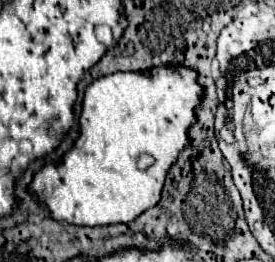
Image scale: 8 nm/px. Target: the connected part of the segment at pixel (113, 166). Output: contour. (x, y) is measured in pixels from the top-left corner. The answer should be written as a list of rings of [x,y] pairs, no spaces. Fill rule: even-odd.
[[[180,65],[152,67],[148,71],[112,73],[96,79],[86,87],[84,109],[80,115],[80,137],[74,147],[64,155],[58,165],[44,165],[30,185],[40,201],[50,209],[56,221],[70,225],[102,227],[114,223],[132,223],[140,213],[154,207],[160,201],[160,193],[166,181],[166,173],[178,159],[180,151],[188,145],[188,127],[196,123],[196,107],[204,97],[204,87],[198,83],[196,69]],[[142,153],[154,157],[154,165],[138,169],[136,161]]]

